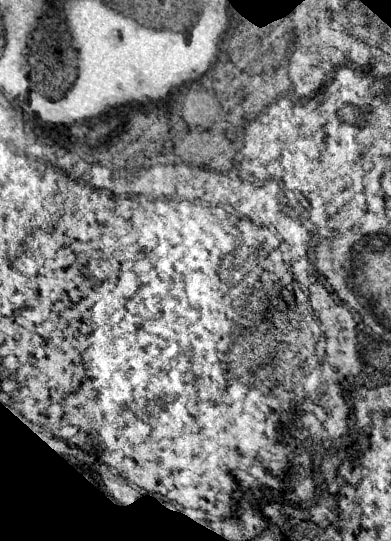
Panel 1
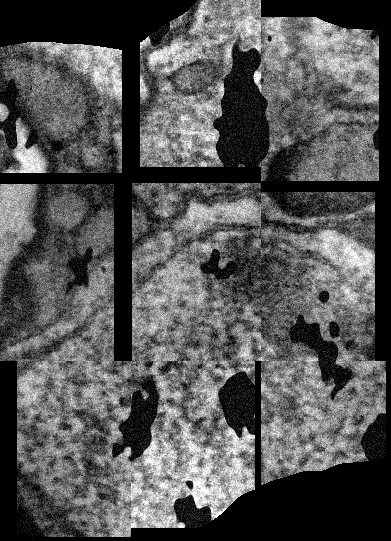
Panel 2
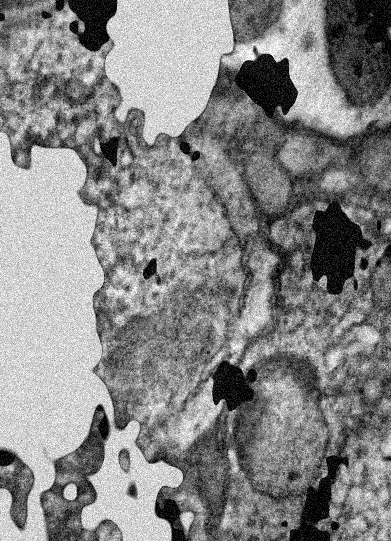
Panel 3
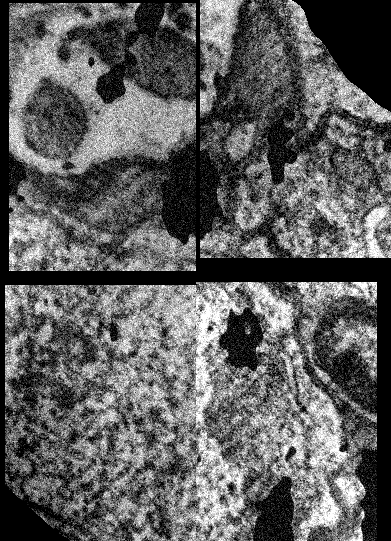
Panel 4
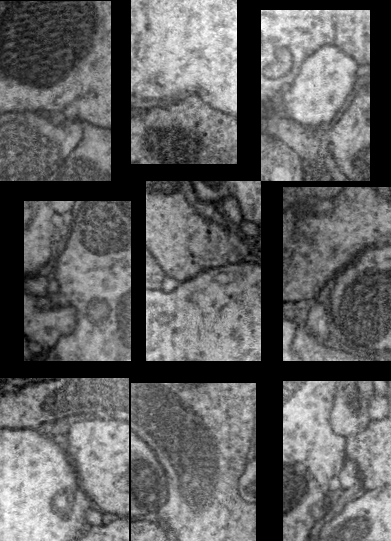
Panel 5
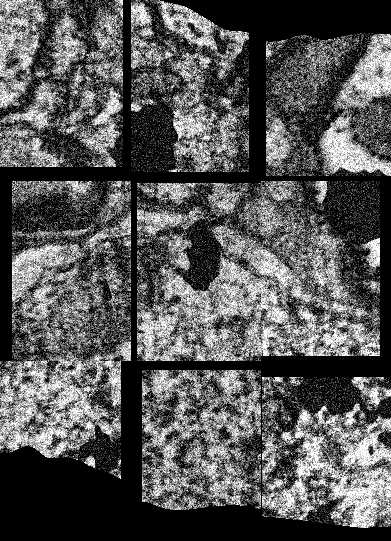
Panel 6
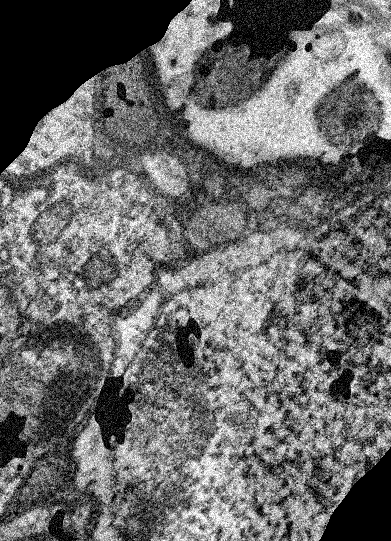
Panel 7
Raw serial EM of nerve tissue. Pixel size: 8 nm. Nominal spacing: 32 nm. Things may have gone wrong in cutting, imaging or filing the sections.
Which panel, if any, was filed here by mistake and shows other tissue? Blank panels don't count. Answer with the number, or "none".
5

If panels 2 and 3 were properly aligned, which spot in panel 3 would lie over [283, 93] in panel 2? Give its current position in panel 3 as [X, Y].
[371, 392]

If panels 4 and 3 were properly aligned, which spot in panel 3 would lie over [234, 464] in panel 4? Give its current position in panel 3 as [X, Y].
[109, 374]

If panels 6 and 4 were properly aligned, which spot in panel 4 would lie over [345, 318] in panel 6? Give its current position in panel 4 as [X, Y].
[63, 226]

